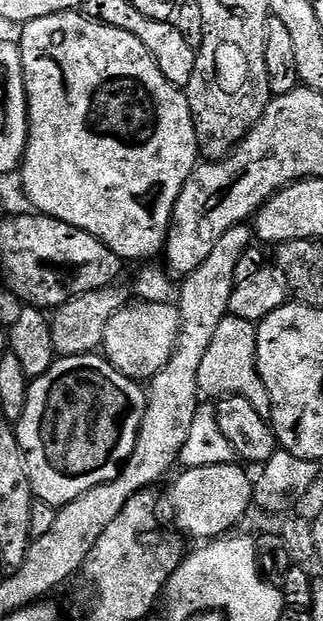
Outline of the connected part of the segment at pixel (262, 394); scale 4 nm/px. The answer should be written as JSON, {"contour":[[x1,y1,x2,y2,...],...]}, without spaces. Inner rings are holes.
{"contour":[[226,316,214,331,214,340,198,367,198,387,205,398,241,397,254,407,263,417,272,416,272,396,258,367,256,366,256,326,257,322]]}

